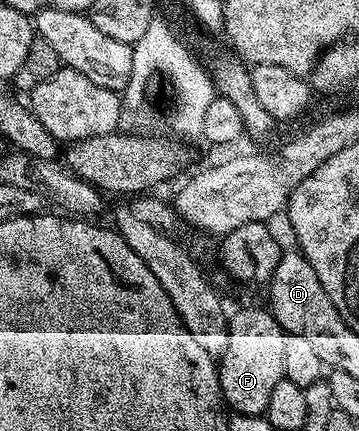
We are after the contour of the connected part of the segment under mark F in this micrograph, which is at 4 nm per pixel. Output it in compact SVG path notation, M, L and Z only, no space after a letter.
M247 307L244 311L239 311L230 316L229 326L227 328L227 349L221 356L221 362L218 364L219 368L219 384L223 390L223 400L227 402L228 408L236 415L263 415L269 405L269 399L273 397L273 389L276 388L277 383L286 376L286 341L288 333L284 331L281 324L275 320L275 316L270 310L262 311L259 307Z

